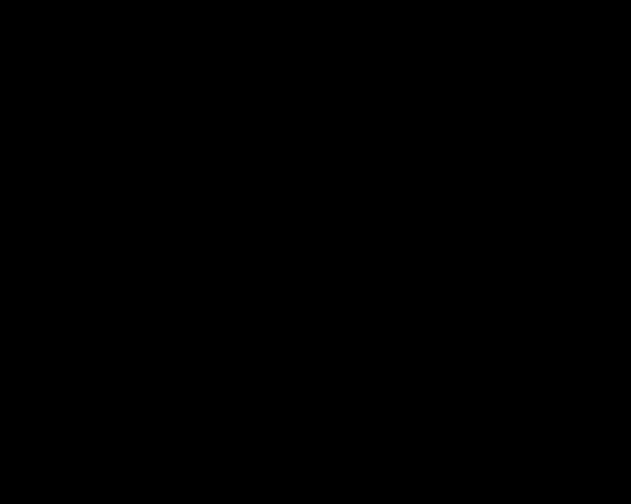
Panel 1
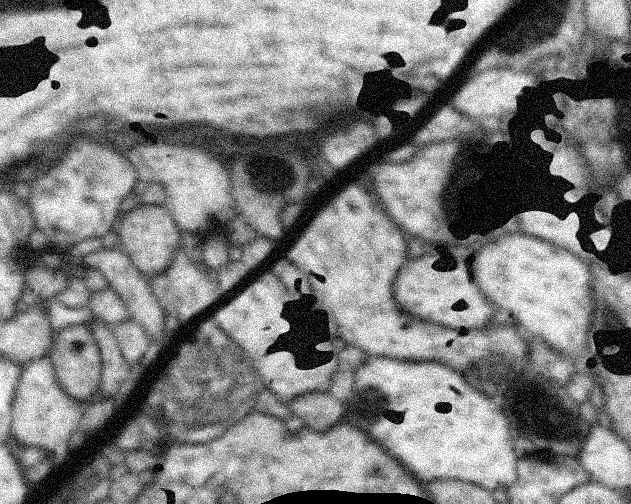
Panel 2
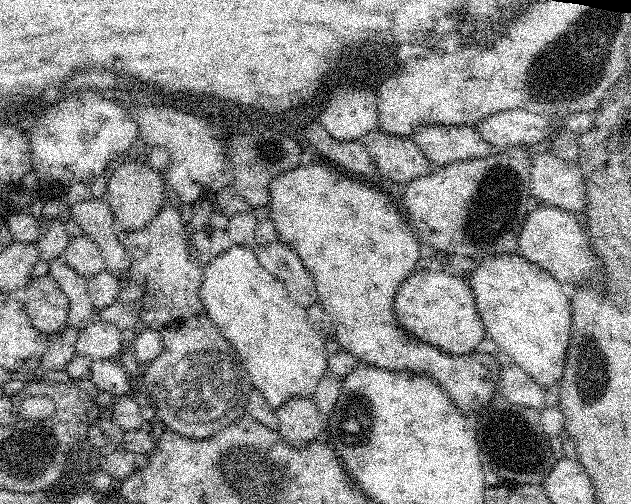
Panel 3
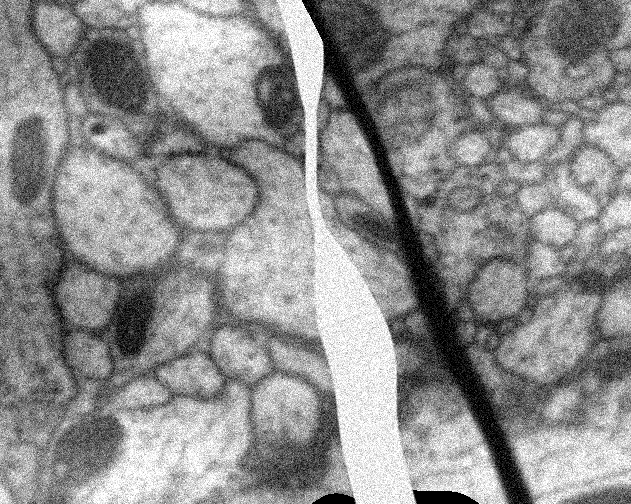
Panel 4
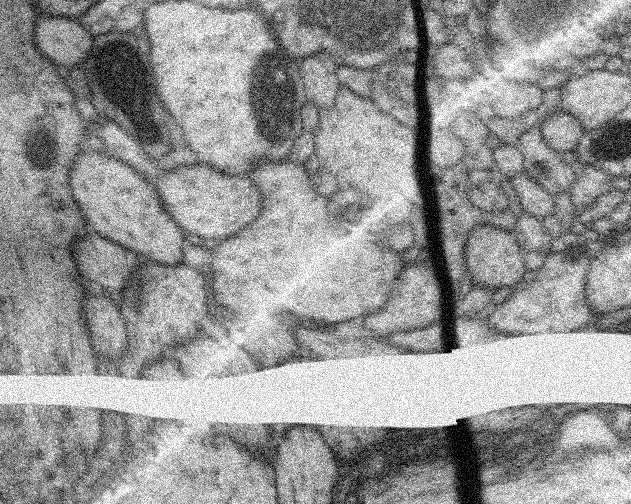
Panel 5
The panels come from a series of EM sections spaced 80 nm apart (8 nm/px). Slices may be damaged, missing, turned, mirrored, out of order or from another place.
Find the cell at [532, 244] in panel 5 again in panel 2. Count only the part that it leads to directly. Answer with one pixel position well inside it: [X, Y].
[142, 305]

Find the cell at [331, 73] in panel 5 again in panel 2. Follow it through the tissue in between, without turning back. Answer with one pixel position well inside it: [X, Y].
[319, 409]

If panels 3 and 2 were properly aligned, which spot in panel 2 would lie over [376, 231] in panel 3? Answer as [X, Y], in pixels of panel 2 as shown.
[354, 214]

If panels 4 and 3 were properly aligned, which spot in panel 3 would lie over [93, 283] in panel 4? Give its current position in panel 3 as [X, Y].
[534, 248]

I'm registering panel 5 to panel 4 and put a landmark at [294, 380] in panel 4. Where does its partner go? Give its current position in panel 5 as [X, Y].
[308, 354]

